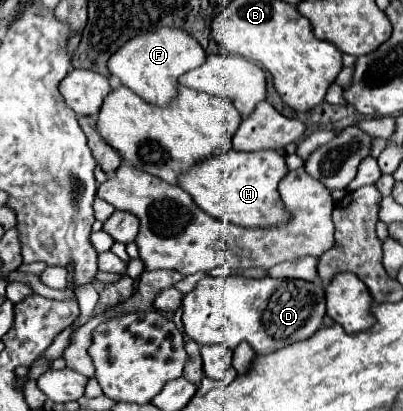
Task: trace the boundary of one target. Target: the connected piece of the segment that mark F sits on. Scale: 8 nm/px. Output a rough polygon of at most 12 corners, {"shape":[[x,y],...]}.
{"shape":[[161,27],[109,59],[147,103],[167,107],[179,77],[207,53],[191,35]]}

